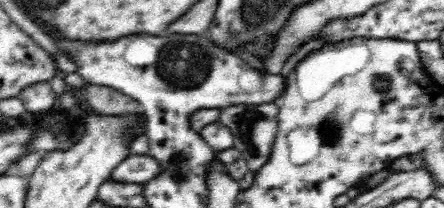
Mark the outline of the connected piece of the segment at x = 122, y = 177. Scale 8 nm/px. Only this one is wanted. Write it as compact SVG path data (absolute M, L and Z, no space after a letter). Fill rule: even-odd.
M132 155L123 160L112 172L111 178L118 182L147 183L163 173L165 168L155 159L146 155Z

